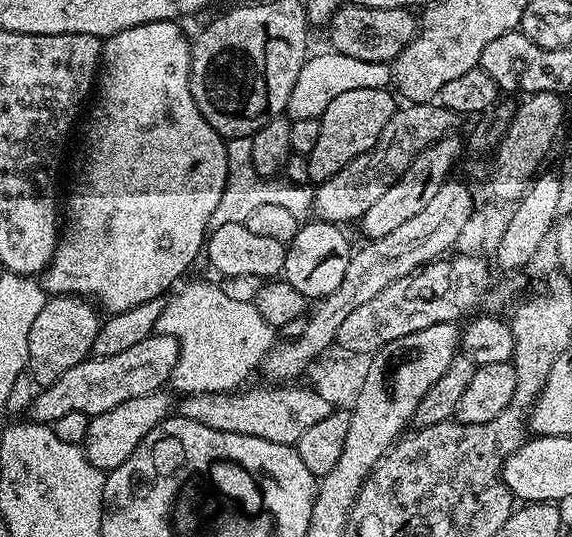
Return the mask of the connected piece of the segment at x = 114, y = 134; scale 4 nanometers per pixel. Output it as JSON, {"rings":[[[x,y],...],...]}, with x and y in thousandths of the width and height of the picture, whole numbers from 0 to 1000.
{"rings":[[[301,35],[264,39],[250,47],[236,47],[229,54],[215,54],[208,61],[189,67],[177,82],[177,115],[166,149],[173,169],[177,162],[177,201],[171,203],[170,216],[164,218],[163,231],[149,251],[149,291],[142,296],[135,335],[121,356],[121,410],[115,415],[112,410],[93,484],[75,507],[75,533],[87,551],[133,549],[161,561],[178,581],[191,587],[215,583],[215,575],[236,575],[236,568],[250,568],[250,561],[283,555],[304,533],[301,527],[343,486],[344,475],[348,482],[353,473],[362,432],[367,428],[365,406],[376,393],[376,382],[383,382],[383,367],[390,367],[390,352],[397,337],[397,277],[395,261],[358,223],[355,210],[348,210],[341,196],[341,181],[334,181],[330,138],[337,97],[332,67],[323,67],[316,48],[315,41]]]}

